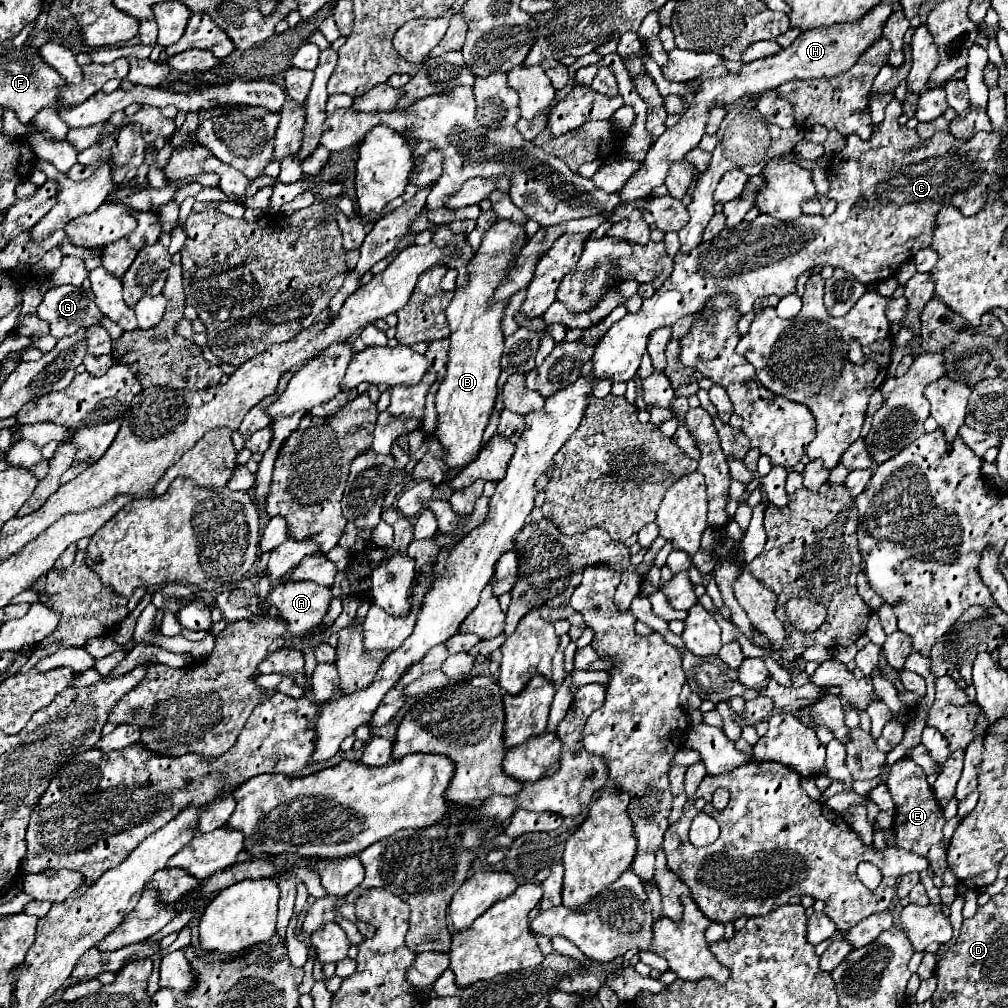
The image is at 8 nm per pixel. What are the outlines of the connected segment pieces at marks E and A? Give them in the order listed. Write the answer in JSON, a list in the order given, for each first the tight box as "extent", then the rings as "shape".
[{"extent":[887,759,945,869],"shape":[[[899,759],[887,777],[889,793],[895,801],[895,821],[893,821],[893,833],[895,833],[895,847],[909,849],[917,855],[923,855],[931,861],[931,869],[945,867],[945,839],[943,839],[943,813],[941,807],[935,801],[935,795],[931,793],[931,787],[927,783],[927,777],[919,765],[915,765],[911,759]]]},{"extent":[269,581,333,637],"shape":[[[289,581],[279,583],[271,591],[269,605],[281,611],[291,635],[307,637],[323,625],[331,599],[333,595],[329,587],[313,581]]]}]

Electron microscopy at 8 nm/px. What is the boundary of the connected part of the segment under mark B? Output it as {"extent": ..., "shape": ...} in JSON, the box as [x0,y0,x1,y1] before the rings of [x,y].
{"extent":[435,221,527,473],"shape":[[[495,221],[495,225],[483,235],[479,251],[469,261],[467,269],[471,269],[471,285],[463,289],[463,293],[455,293],[453,301],[445,311],[451,329],[451,343],[447,351],[447,373],[435,395],[435,437],[443,447],[441,461],[445,461],[447,473],[451,473],[453,469],[461,471],[471,461],[475,461],[481,451],[483,431],[497,397],[497,379],[501,373],[499,357],[503,351],[503,333],[499,329],[499,321],[507,305],[489,305],[489,299],[499,285],[499,279],[505,277],[513,255],[519,253],[525,241],[527,239],[523,225]]]}

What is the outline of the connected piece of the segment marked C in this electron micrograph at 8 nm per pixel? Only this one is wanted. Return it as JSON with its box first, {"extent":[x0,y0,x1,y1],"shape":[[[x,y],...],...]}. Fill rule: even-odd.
{"extent":[593,99,1007,381],"shape":[[[893,99],[887,105],[883,123],[879,127],[873,127],[873,135],[867,141],[859,141],[857,137],[847,137],[845,149],[837,157],[831,159],[829,197],[837,201],[837,209],[833,215],[829,217],[801,215],[795,223],[781,223],[781,221],[775,221],[767,213],[759,213],[751,223],[741,221],[735,229],[725,227],[715,239],[699,243],[689,253],[679,251],[673,259],[671,277],[657,289],[657,293],[651,299],[643,299],[641,311],[627,313],[621,321],[613,323],[611,329],[603,335],[603,339],[599,341],[593,353],[593,365],[595,365],[593,375],[611,377],[613,381],[633,379],[639,369],[641,355],[645,353],[649,333],[663,325],[675,325],[685,315],[699,313],[701,309],[705,309],[705,303],[719,293],[733,297],[735,299],[733,307],[739,313],[749,313],[753,309],[753,303],[759,297],[767,297],[767,295],[785,297],[789,293],[795,293],[797,277],[803,271],[813,269],[815,265],[841,267],[853,273],[855,279],[859,279],[865,285],[883,281],[896,273],[901,263],[913,259],[913,255],[919,249],[931,245],[935,217],[941,211],[941,207],[953,205],[961,209],[961,213],[965,215],[979,213],[989,203],[989,193],[991,193],[991,189],[983,193],[983,173],[989,173],[993,185],[999,181],[999,175],[1003,175],[1003,179],[1007,177],[1005,161],[997,153],[999,133],[979,131],[969,141],[961,141],[945,129],[945,131],[937,131],[929,139],[919,139],[915,129],[907,129],[897,123],[899,115],[901,115],[901,103]],[[855,203],[859,203],[861,209],[857,215],[851,215],[849,209]]]}

